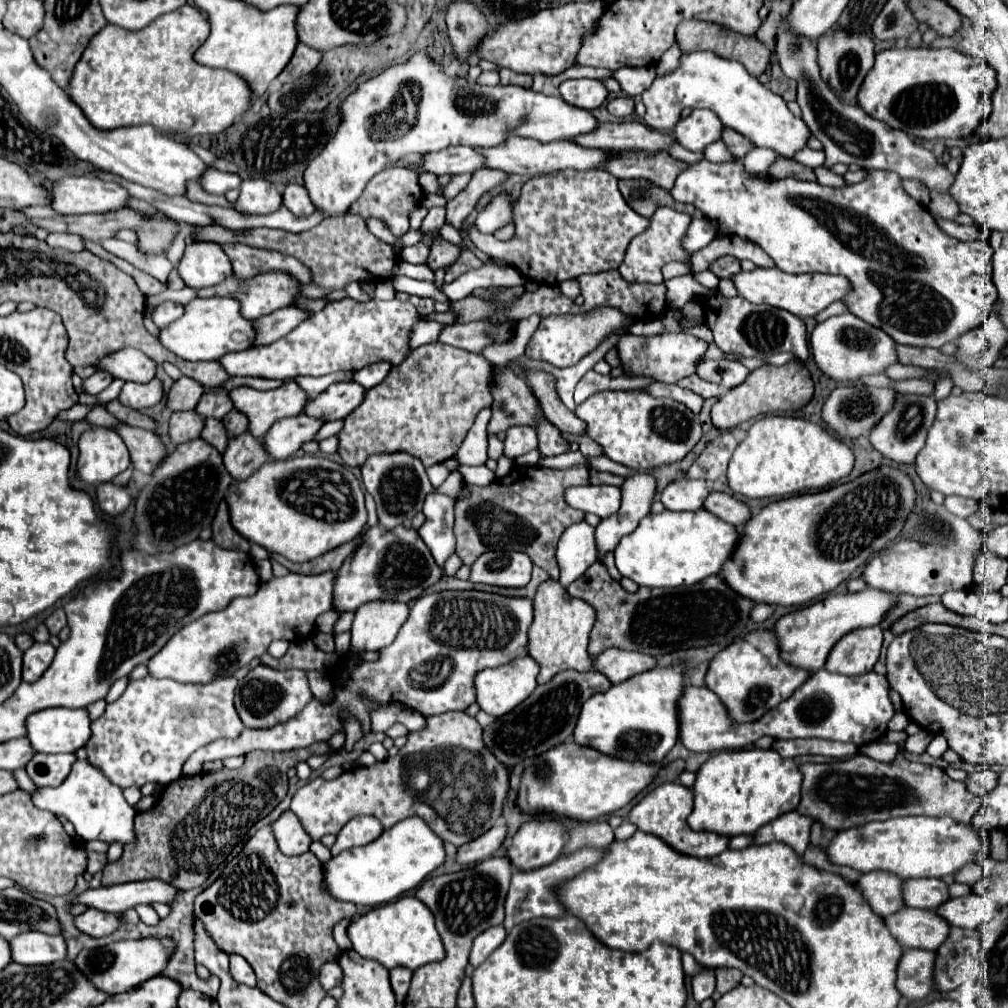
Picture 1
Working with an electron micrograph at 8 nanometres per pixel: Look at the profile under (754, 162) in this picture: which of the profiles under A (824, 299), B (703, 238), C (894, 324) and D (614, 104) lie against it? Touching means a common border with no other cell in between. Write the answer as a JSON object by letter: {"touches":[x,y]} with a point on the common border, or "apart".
{"A":"apart","B":"apart","C":{"touches":[749,171]},"D":"apart"}

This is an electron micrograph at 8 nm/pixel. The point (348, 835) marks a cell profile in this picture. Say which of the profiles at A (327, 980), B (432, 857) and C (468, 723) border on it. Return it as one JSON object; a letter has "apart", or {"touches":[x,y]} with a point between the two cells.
{"A":"apart","B":{"touches":[358,846]},"C":{"touches":[359,815]}}

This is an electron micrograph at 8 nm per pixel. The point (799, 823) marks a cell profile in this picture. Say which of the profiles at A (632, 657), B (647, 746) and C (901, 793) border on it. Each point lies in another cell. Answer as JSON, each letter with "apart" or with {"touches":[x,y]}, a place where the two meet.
{"A":"apart","B":"apart","C":{"touches":[805,815]}}

